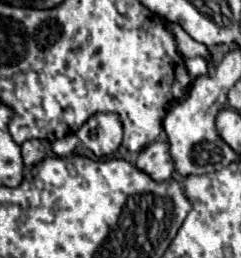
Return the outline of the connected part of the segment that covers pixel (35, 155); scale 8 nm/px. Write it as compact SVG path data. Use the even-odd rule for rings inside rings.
M26 140L22 144L22 158L26 166L32 166L36 162L40 162L42 158L46 158L46 154L50 152L50 142L48 140Z

